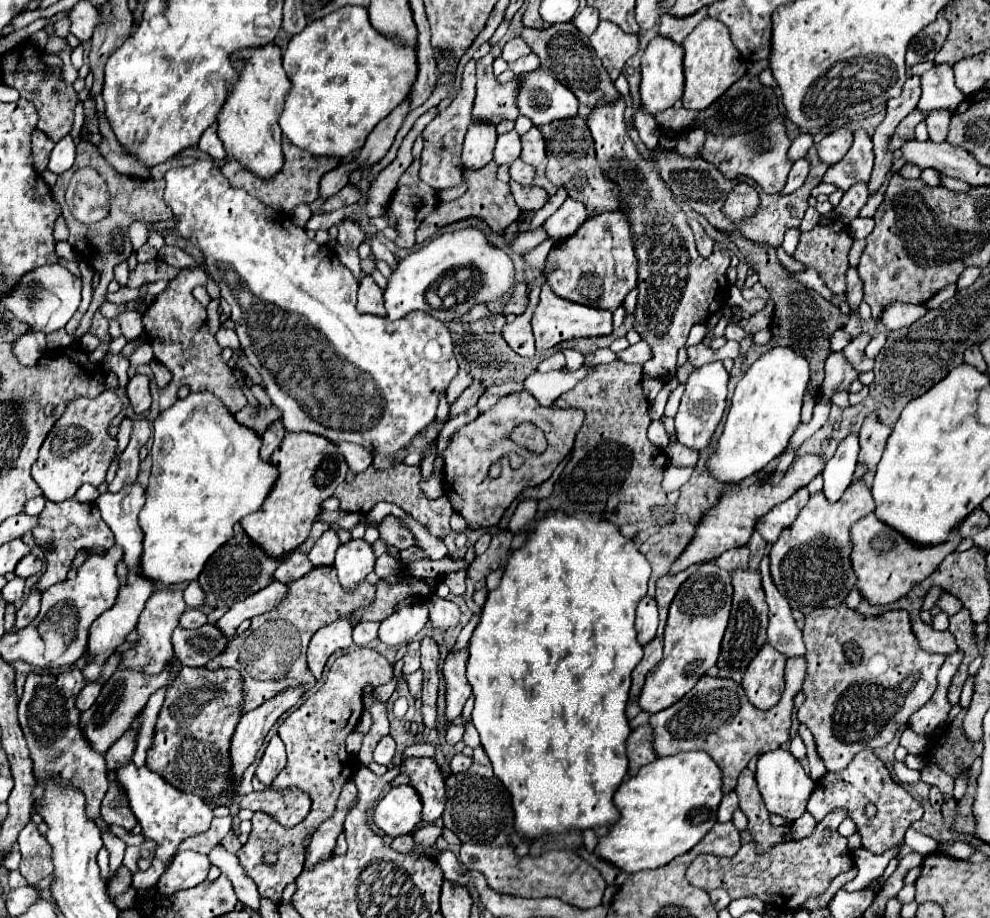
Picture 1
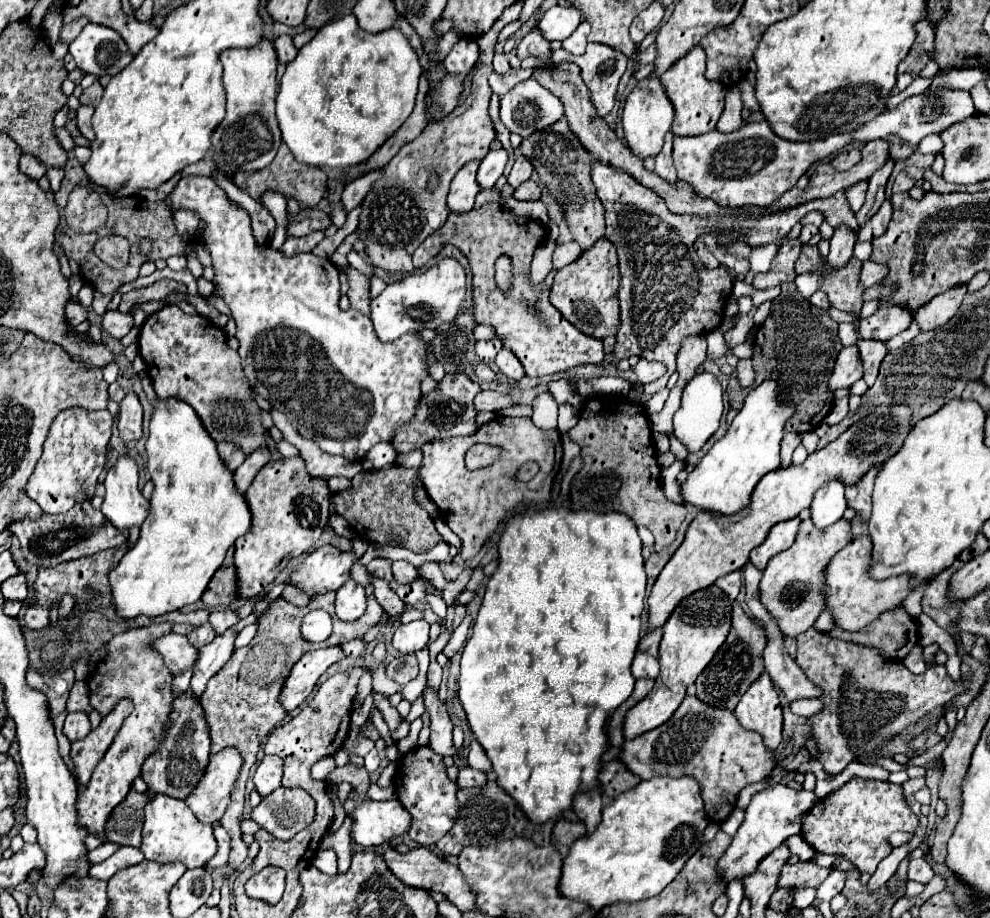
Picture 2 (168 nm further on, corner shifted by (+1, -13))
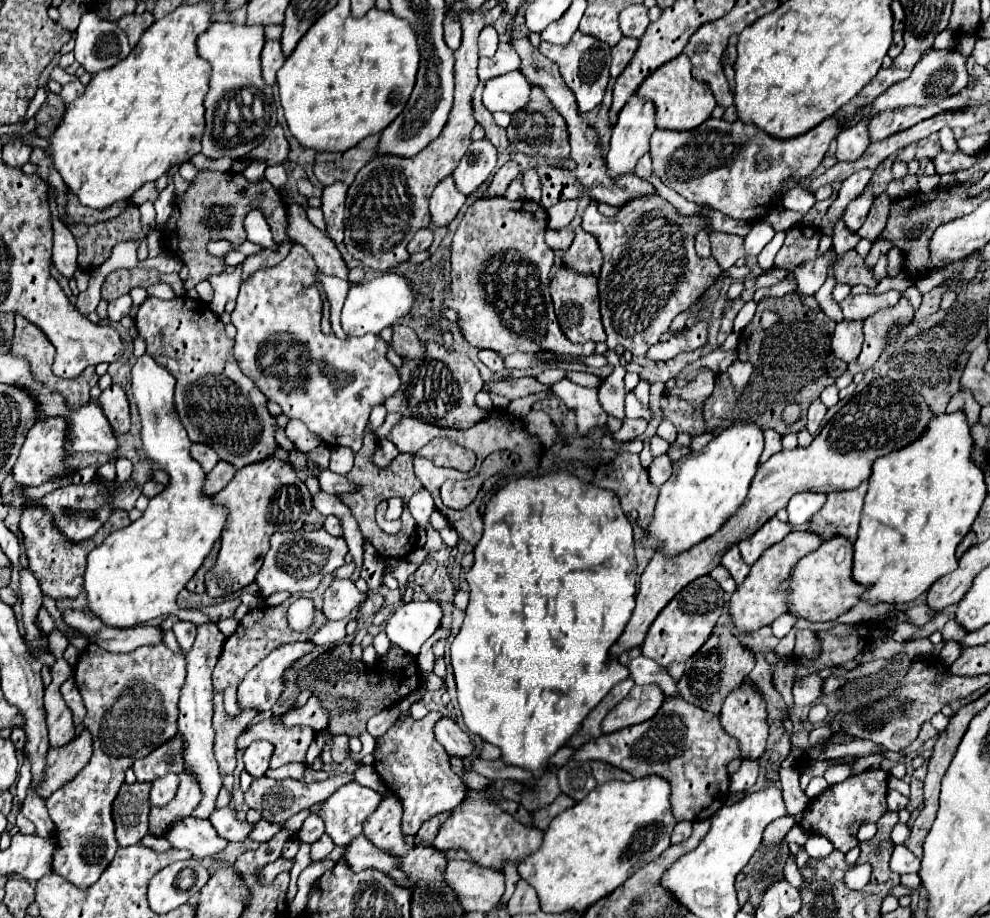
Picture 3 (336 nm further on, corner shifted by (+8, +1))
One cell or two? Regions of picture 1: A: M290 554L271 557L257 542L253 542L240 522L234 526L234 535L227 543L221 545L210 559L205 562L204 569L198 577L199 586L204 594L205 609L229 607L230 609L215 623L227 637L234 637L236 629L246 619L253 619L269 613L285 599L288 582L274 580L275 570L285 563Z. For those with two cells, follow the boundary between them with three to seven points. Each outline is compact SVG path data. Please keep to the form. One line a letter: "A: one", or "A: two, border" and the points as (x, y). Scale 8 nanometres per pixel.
A: two, border (274, 580), (251, 594), (229, 607)

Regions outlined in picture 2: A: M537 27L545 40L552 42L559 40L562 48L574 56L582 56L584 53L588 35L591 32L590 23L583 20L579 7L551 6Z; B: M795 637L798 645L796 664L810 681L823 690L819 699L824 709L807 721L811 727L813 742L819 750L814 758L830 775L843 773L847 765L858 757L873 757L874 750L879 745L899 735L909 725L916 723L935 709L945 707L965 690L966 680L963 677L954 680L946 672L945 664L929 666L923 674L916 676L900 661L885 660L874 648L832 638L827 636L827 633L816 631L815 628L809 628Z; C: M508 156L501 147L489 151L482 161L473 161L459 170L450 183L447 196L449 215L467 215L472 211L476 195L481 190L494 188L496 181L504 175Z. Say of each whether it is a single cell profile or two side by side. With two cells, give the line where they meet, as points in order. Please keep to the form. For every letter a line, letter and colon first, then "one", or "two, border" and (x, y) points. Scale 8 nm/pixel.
A: two, border (583, 21), (572, 32), (561, 41)
B: one
C: two, border (480, 161), (474, 173), (474, 178), (481, 189)

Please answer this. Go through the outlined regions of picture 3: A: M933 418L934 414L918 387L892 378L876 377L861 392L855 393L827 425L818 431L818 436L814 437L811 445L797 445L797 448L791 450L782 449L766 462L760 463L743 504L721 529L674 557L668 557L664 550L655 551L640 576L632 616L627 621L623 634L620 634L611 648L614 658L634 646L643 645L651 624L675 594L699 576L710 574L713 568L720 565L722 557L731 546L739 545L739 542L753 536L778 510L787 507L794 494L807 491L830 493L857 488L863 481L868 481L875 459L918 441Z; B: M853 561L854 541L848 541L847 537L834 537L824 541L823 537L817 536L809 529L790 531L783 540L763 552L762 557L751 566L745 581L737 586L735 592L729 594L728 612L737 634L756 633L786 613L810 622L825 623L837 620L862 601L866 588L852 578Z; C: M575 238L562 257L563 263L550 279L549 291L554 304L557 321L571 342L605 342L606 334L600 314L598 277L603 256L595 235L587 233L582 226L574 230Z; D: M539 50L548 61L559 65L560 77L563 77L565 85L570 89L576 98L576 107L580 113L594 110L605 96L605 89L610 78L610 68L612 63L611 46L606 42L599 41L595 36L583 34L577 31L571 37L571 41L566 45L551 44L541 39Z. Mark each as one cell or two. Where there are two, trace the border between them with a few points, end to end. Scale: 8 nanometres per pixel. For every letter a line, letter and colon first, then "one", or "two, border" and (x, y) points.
A: one
B: two, border (824, 541), (807, 553), (792, 569), (787, 583), (788, 612)
C: two, border (563, 264), (568, 264), (582, 273), (591, 273), (597, 277)
D: one

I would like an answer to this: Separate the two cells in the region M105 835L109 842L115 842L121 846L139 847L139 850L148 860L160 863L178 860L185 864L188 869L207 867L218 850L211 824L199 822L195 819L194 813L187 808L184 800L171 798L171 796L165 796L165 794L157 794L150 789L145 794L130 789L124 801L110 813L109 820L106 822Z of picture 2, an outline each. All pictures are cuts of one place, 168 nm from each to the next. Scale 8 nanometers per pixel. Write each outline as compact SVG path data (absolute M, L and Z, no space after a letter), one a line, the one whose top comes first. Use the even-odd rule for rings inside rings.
M130 789L124 801L110 813L105 835L109 842L121 846L140 847L145 819L145 807L157 793L148 790L145 794Z
M157 794L151 803L145 807L145 819L141 835L141 846L139 847L142 854L148 860L160 863L174 862L175 860L185 864L188 869L207 867L209 861L213 859L218 850L217 840L215 840L214 829L211 824L199 822L195 819L194 813L186 806L184 800L171 798L165 794Z

